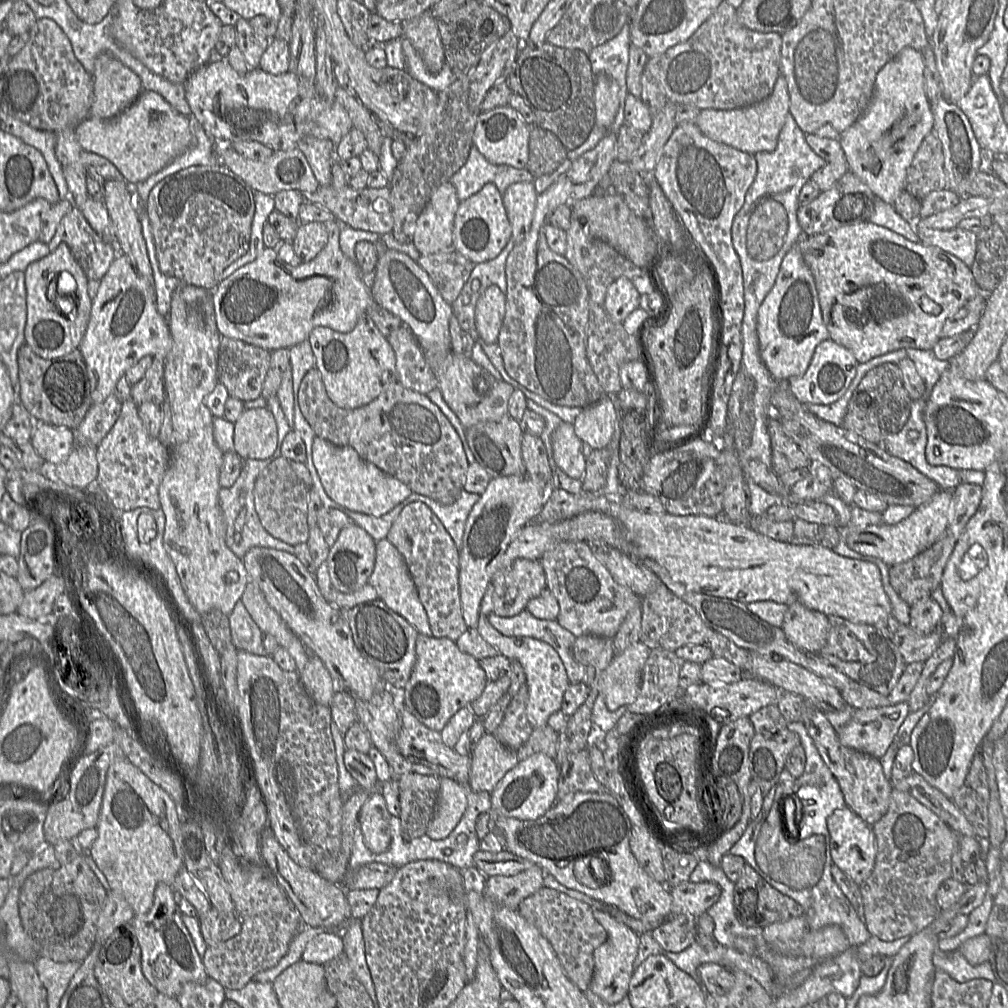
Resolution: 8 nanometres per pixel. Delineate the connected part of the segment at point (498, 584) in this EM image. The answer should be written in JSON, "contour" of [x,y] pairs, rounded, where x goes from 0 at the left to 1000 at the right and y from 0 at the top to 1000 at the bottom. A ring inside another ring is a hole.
{"contour":[[[512,555],[503,565],[490,570],[487,581],[488,608],[497,612],[515,609],[542,582],[536,555]]]}

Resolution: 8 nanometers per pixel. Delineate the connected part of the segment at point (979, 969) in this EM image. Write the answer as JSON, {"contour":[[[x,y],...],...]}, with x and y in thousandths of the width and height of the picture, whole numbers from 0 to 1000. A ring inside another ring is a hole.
{"contour":[[[933,941],[926,946],[926,955],[929,961],[934,961],[951,975],[967,970],[976,970],[984,975],[989,974],[982,955],[964,957],[951,942],[938,944]]]}

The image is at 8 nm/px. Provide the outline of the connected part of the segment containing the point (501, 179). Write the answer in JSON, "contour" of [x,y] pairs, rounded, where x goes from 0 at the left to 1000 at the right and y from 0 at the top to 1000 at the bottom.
{"contour":[[[469,144],[463,161],[447,176],[456,200],[475,190],[479,185],[489,182],[499,192],[510,182],[529,181],[529,174],[522,168],[512,168],[501,163],[485,161]]]}

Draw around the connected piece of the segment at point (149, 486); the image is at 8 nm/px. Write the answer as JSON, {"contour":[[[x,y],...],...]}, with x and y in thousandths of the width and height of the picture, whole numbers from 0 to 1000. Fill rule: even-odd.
{"contour":[[[131,395],[121,401],[115,420],[96,443],[96,483],[109,495],[115,508],[138,503],[160,504],[158,483],[168,458],[168,445],[157,435],[149,434]]]}

